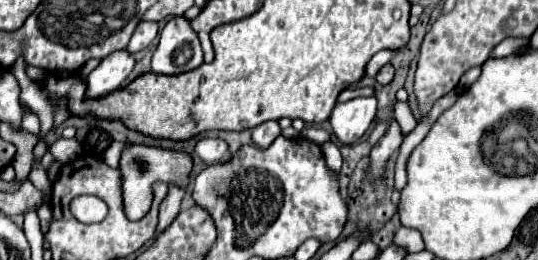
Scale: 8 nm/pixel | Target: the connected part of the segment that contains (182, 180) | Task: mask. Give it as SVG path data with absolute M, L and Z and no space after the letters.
M131 144L127 150L121 152L121 156L123 156L123 160L119 162L119 166L123 172L123 200L125 200L125 214L129 220L143 218L147 214L147 210L151 208L151 184L155 180L163 180L167 184L173 182L173 184L179 184L181 188L189 186L187 176L193 166L193 160L189 154Z

